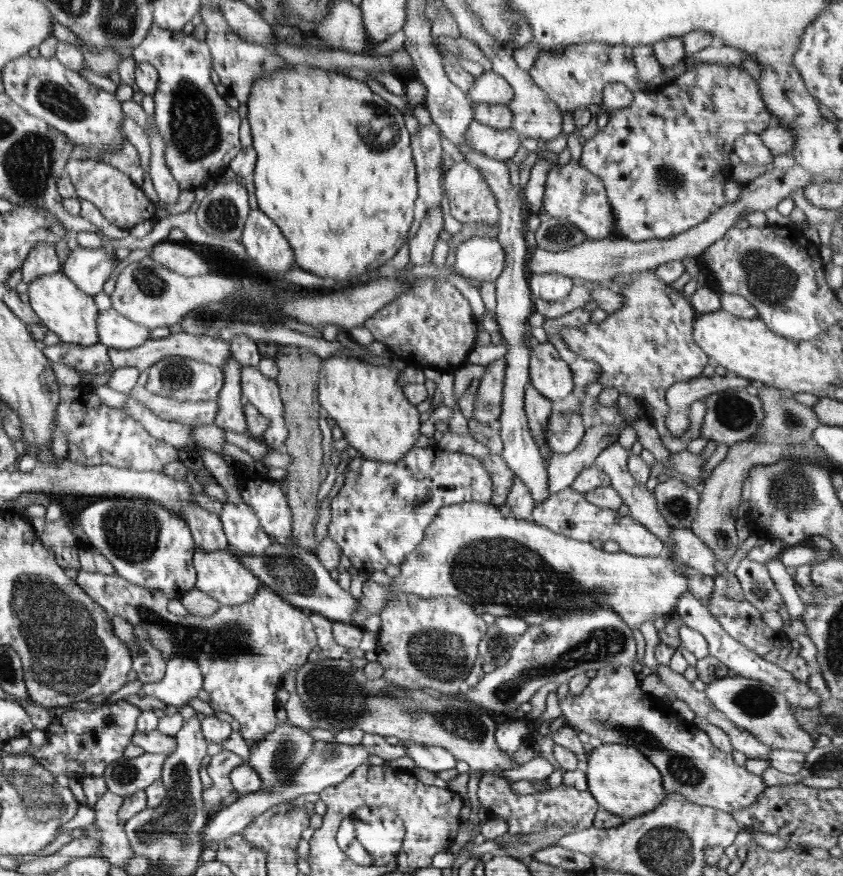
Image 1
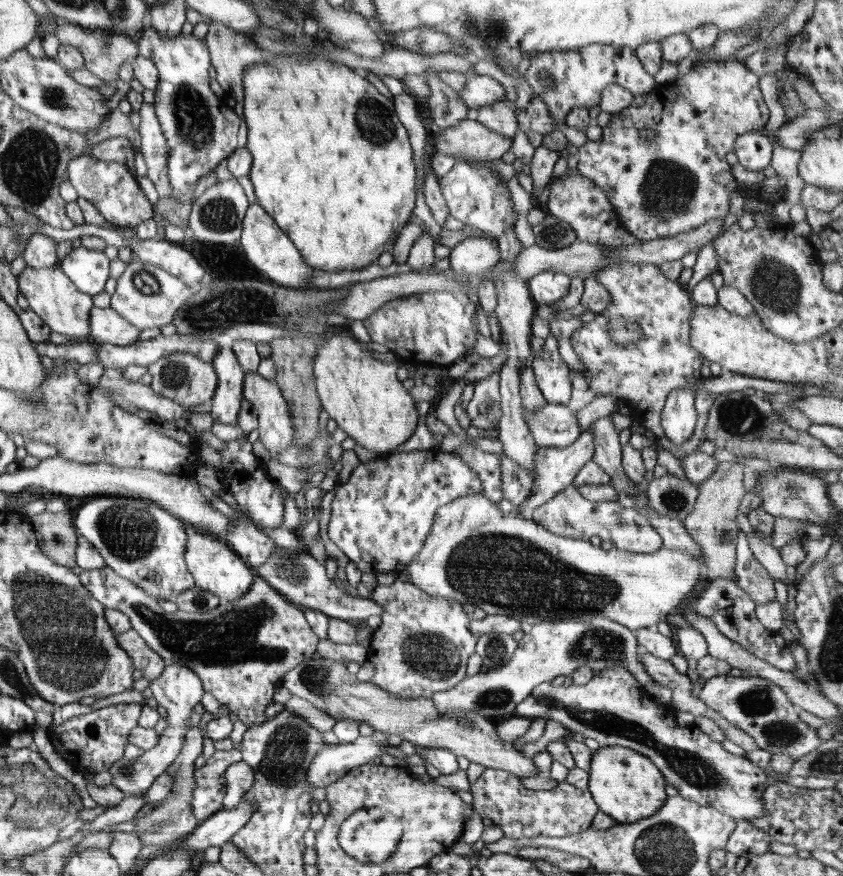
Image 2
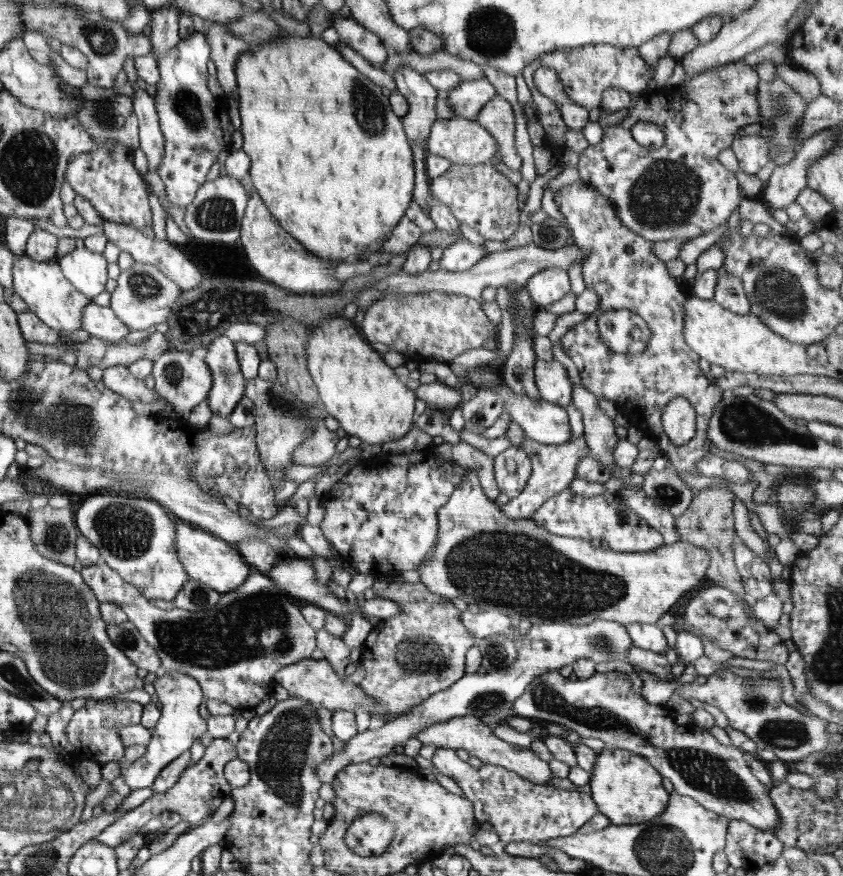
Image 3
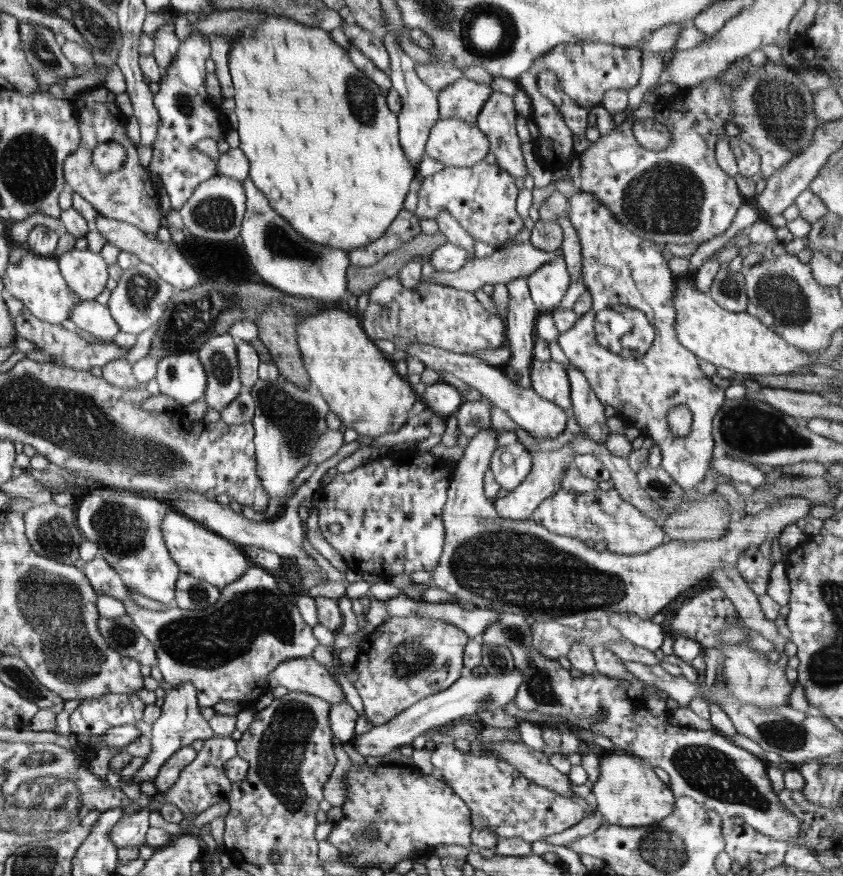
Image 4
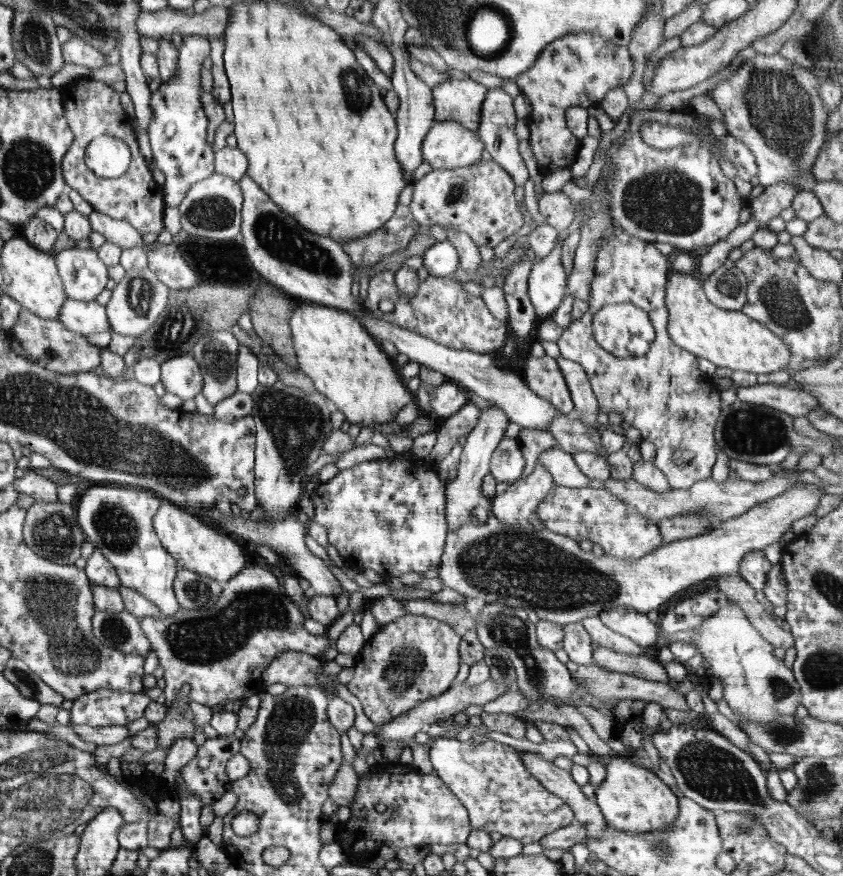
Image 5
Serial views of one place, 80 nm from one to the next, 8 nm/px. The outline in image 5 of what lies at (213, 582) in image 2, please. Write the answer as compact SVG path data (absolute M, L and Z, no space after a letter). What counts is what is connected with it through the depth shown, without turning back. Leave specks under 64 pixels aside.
M161 501L153 516L153 527L162 546L177 560L180 567L200 576L207 576L210 580L225 584L249 565L236 540L218 533L216 529L200 521L198 516L170 501Z

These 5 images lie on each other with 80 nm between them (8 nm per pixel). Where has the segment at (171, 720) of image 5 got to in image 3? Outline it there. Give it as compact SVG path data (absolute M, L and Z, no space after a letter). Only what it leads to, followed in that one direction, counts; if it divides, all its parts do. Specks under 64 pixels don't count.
M161 672L160 676L152 683L158 696L161 717L156 726L151 730L151 739L146 753L132 763L120 762L120 776L123 777L131 790L146 788L160 775L160 772L174 762L182 752L186 752L192 743L204 734L210 734L207 721L198 713L202 702L205 702L204 694L196 679L182 673Z

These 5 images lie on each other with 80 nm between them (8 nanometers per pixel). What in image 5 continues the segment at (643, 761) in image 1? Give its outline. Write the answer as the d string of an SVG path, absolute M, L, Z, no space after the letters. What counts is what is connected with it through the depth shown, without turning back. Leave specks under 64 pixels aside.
M622 757L612 758L611 762L605 765L605 770L606 777L595 790L595 801L601 808L607 826L630 834L641 834L665 830L676 822L679 798L657 774Z

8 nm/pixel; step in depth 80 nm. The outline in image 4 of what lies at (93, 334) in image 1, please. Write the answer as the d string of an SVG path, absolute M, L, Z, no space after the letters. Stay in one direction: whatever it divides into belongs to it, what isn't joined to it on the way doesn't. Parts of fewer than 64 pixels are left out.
M10 243L9 263L6 272L1 278L5 284L6 292L23 302L33 315L55 325L71 326L69 320L73 306L80 301L78 295L70 291L64 276L61 274L60 264L56 257L38 255L28 250L27 246L14 245Z

